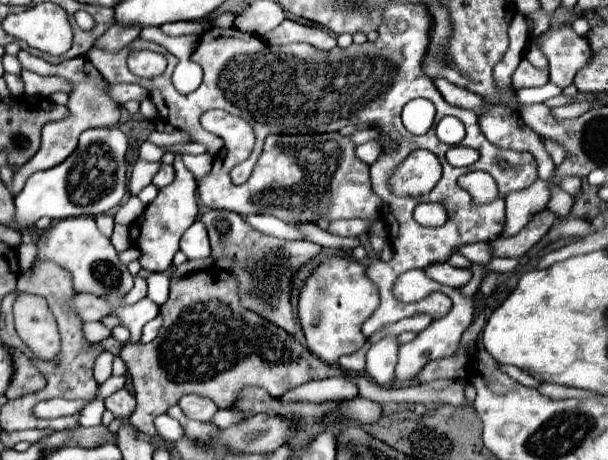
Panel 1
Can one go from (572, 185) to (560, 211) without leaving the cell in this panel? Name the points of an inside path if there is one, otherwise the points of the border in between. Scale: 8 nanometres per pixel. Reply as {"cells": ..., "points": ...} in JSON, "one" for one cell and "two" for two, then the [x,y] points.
{"cells":"two","points":[[558,186],[558,188],[561,188],[565,193],[568,193],[569,195],[571,195],[571,197],[577,199]]}

